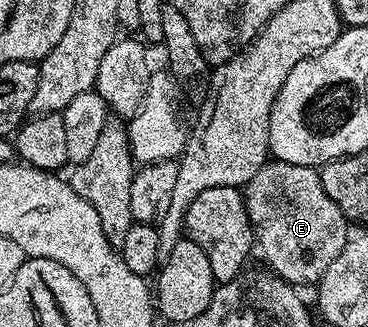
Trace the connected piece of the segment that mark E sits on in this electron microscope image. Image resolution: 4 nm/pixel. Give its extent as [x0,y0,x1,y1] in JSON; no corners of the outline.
[242,159,350,287]

